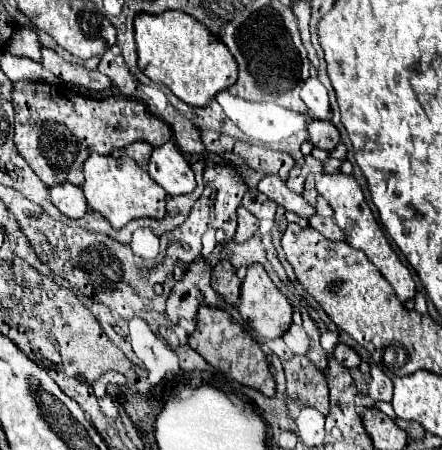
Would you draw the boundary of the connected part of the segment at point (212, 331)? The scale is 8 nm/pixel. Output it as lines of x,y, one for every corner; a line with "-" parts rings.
201,306
201,310
197,312
197,328
189,336
189,346
199,356
203,356
205,362
209,362
217,372
221,372
227,378
231,378
239,384
245,384
249,388
255,388
255,390
263,392
265,396
273,398
275,380
269,374
269,364
267,364
263,350
259,348
257,340
229,312
219,310
219,308

